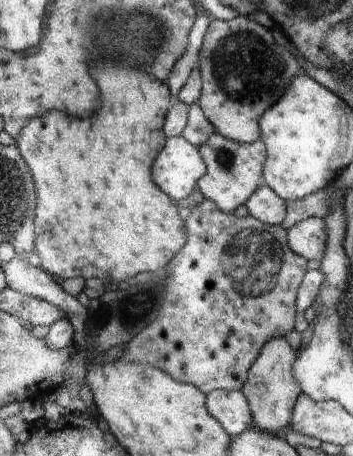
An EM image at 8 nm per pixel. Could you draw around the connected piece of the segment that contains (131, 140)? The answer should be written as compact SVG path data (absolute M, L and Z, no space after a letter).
M98 63L94 65L94 77L102 85L102 109L94 113L94 117L78 119L70 117L68 113L60 110L50 110L41 116L34 116L28 121L20 136L18 136L18 149L26 153L26 161L30 161L30 169L34 169L34 181L38 181L38 249L35 249L35 261L40 268L48 272L55 280L61 282L70 278L90 279L130 279L138 273L158 271L166 267L175 253L178 253L186 241L185 222L178 215L178 207L163 191L158 189L152 181L150 167L156 159L159 150L165 146L167 137L163 132L163 125L169 107L171 106L172 93L166 82L154 79L141 69L126 69L114 63Z

